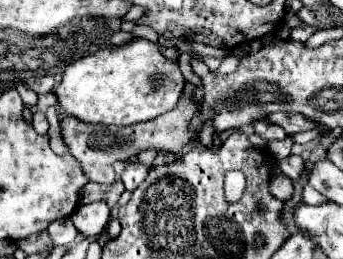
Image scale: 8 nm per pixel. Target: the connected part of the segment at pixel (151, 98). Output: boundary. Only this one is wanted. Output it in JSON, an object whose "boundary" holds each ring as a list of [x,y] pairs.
{"boundary":[[[134,38],[130,44],[100,48],[70,66],[66,66],[54,94],[60,110],[90,124],[130,126],[152,120],[172,110],[184,88],[184,76],[172,60],[168,60],[154,42]]]}

